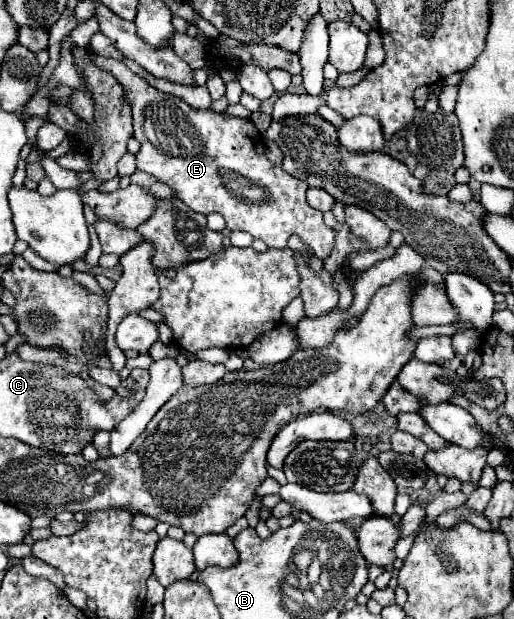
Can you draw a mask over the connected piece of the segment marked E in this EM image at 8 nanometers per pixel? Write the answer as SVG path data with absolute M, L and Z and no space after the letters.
M93 57L97 65L103 65L119 79L131 101L135 139L141 143L137 169L169 185L193 211L203 215L217 211L225 217L227 229L243 229L265 241L267 247L283 249L291 235L299 235L311 245L315 257L327 259L331 255L335 233L323 223L323 213L307 205L305 193L309 185L269 163L263 137L249 119L195 109L179 97L157 91L121 61Z

